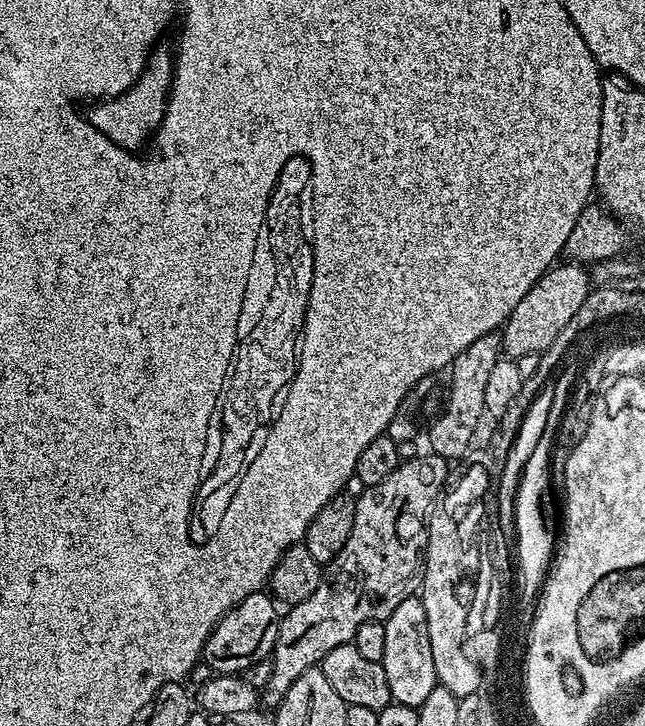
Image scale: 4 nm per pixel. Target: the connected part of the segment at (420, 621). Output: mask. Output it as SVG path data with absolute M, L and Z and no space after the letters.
M416 594L405 596L398 606L394 606L383 625L386 630L386 650L382 663L386 670L386 682L390 682L390 694L395 703L419 709L420 704L426 702L430 690L438 687L421 597Z

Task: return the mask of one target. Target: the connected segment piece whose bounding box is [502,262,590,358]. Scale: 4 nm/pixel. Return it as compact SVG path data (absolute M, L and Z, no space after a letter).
M557 263L547 269L544 275L529 287L526 298L522 298L506 317L502 325L502 348L509 357L521 358L520 356L528 356L531 352L544 353L585 301L590 291L589 269L587 272L580 264L564 263Z

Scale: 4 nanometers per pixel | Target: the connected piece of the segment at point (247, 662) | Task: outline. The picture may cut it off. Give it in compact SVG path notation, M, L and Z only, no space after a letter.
M249 591L247 596L242 596L237 604L233 604L229 612L217 619L210 638L204 643L202 657L203 663L213 673L244 674L259 660L271 657L278 638L282 612L276 609L277 601L267 591L264 592Z

